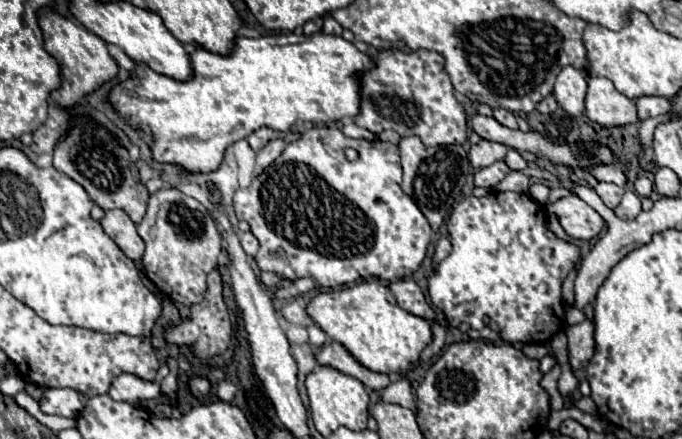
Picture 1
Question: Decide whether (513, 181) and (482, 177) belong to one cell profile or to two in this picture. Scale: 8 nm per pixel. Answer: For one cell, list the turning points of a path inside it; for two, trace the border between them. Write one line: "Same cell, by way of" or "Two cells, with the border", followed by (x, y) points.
Two cells, with the border (493, 189), (503, 178), (505, 178), (507, 174), (509, 174), (509, 172), (512, 172), (512, 170)

